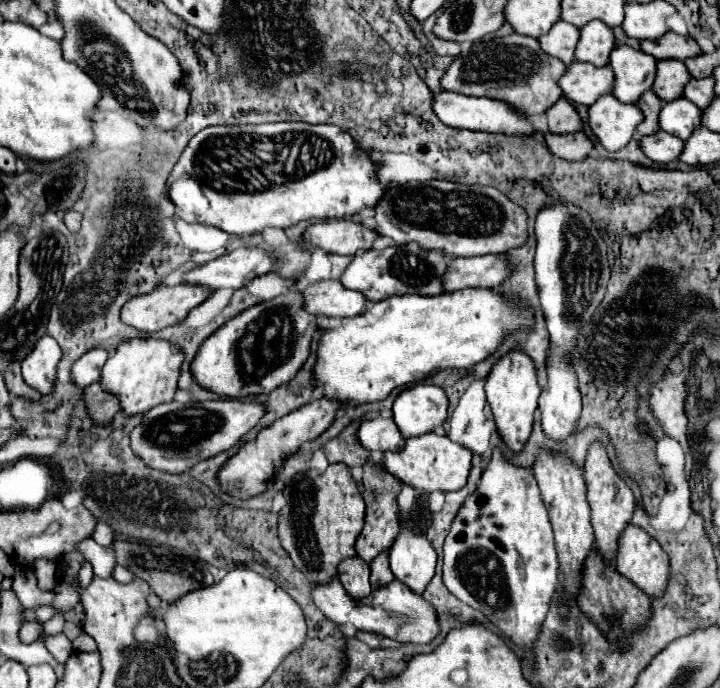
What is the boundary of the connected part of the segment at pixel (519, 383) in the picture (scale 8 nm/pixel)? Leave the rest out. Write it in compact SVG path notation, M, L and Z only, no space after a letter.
M510 350L506 356L502 356L490 370L488 382L486 382L486 400L492 406L496 428L502 436L502 440L514 450L520 452L530 436L532 422L534 422L534 410L538 406L540 386L536 378L536 364L524 350Z

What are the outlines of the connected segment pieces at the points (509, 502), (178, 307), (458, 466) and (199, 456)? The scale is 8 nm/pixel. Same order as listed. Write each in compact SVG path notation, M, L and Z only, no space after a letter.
M494 448L476 492L468 494L468 500L464 500L460 506L460 512L456 514L444 540L444 584L456 598L480 610L518 646L530 646L538 636L540 624L548 612L548 602L558 586L556 572L558 554L554 548L554 532L540 490L536 488L532 468L524 468L506 460L500 448Z
M176 284L172 288L156 288L150 294L130 298L122 306L120 320L124 324L144 332L144 334L154 334L154 332L158 332L162 328L168 328L168 326L174 326L174 324L182 322L188 316L188 312L192 308L196 308L208 294L210 294L208 288L204 288L204 286L188 286L188 284Z
M434 432L408 438L404 450L400 452L384 452L382 464L390 474L400 478L406 484L412 484L416 488L422 488L424 492L434 492L434 490L460 490L466 484L466 478L470 474L470 460L472 452L456 442L452 442L448 436L438 436Z
M210 400L210 402L168 402L148 410L142 422L130 432L132 452L150 468L182 474L198 462L230 450L256 422L262 418L264 406L240 400Z

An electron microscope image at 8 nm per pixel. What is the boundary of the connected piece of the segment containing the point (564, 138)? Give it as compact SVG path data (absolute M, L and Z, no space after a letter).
M546 132L544 138L546 138L546 144L552 150L552 154L556 154L556 156L560 156L564 160L580 162L580 160L588 158L588 154L594 150L592 138L588 138L584 132L562 134L562 136Z

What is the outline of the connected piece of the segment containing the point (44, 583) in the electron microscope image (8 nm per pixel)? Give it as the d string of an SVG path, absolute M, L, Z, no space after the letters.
M38 560L36 564L34 564L34 574L36 574L36 578L38 578L38 588L40 590L52 590L52 586L54 586L54 580L56 580L56 570L58 570L58 566L56 566L56 562L48 562L48 560Z

